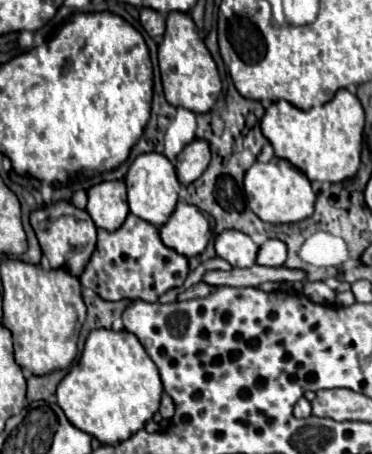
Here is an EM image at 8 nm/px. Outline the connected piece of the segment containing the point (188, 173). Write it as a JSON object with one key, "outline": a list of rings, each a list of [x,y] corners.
{"outline":[[[196,138],[194,142],[190,142],[188,146],[184,146],[184,150],[178,154],[176,158],[176,172],[178,172],[178,180],[186,186],[190,182],[190,178],[202,176],[204,168],[210,162],[210,148],[206,140]]]}

